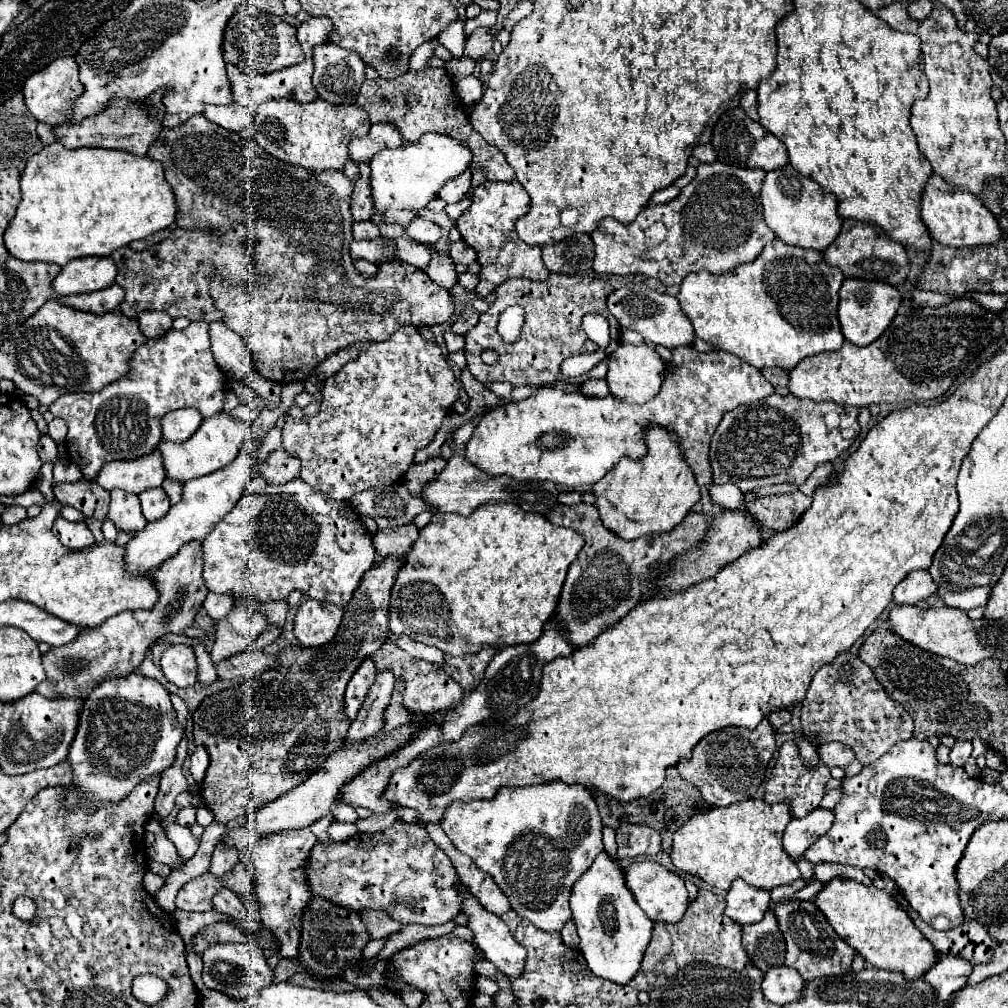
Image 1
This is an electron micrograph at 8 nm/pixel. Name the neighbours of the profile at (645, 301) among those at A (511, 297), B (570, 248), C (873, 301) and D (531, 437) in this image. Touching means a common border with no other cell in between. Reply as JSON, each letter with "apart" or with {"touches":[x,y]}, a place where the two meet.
{"A":{"touches":[611,314]},"B":"apart","C":"apart","D":{"touches":[682,346]}}

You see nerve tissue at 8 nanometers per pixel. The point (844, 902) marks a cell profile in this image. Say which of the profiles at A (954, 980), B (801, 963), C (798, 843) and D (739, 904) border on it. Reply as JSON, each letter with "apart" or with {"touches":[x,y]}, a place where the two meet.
{"A":{"touches":[932,965]},"B":{"touches":[832,927]},"C":"apart","D":"apart"}

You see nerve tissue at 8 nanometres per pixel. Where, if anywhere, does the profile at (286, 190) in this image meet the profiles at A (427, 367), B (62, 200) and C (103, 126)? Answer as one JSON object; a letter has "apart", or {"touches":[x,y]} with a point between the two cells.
{"A":{"touches":[394,332]},"B":{"touches":[168,183]},"C":{"touches":[154,141]}}

